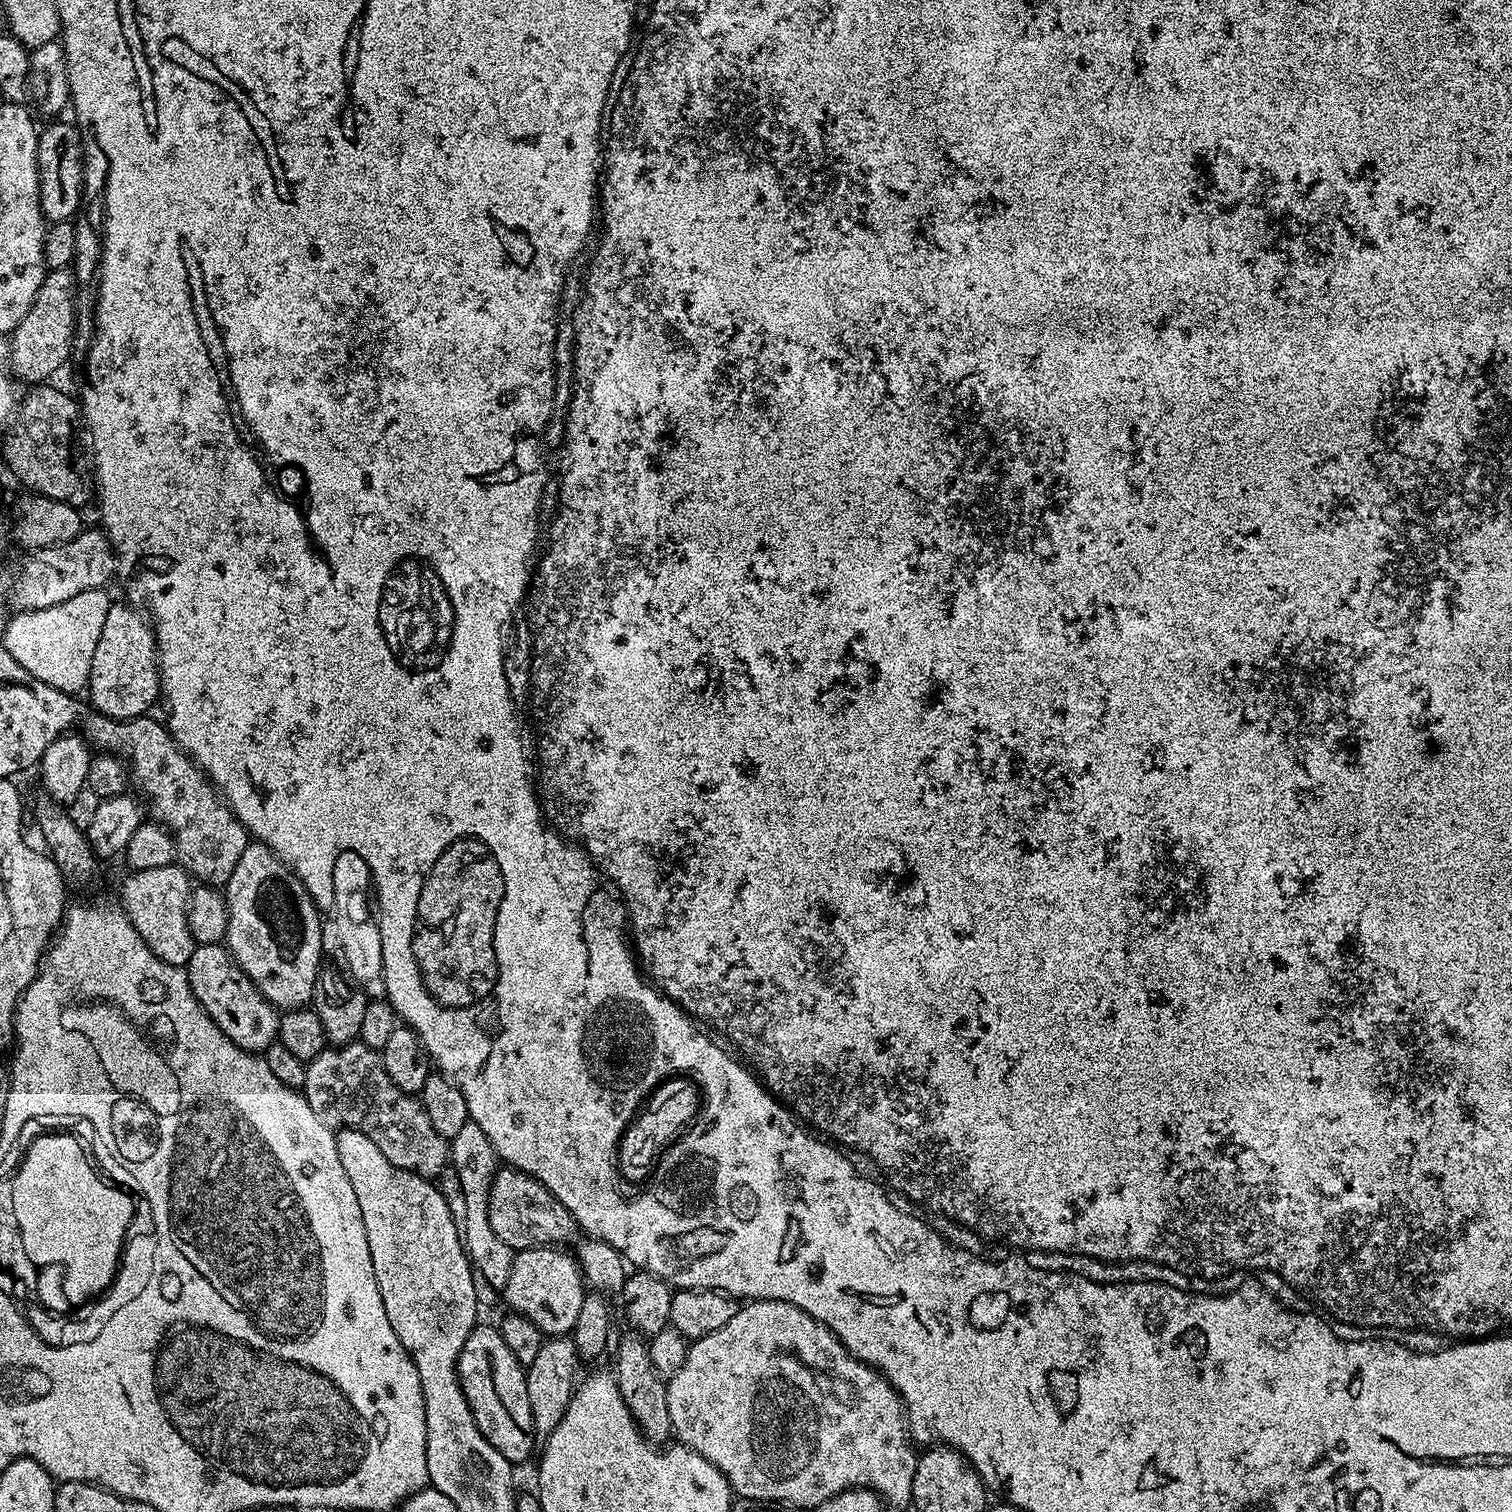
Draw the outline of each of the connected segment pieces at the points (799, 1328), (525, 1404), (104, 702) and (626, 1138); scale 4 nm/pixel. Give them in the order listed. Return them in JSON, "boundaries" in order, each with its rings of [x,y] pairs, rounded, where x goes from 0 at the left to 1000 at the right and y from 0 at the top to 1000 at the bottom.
{"boundaries":[[[[499,860],[487,864],[485,872],[483,872],[480,877],[472,880],[472,882],[467,882],[467,885],[462,885],[456,888],[454,901],[448,903],[448,906],[440,915],[443,940],[446,952],[472,968],[481,978],[481,981],[487,990],[498,993],[510,993],[513,996],[524,995],[526,997],[536,999],[554,988],[562,987],[563,984],[575,984],[583,990],[588,998],[600,998],[603,995],[606,961],[603,960],[604,956],[602,954],[595,923],[591,919],[590,915],[585,913],[579,905],[562,896],[546,876],[528,866],[528,864],[517,860]]],[[[320,874],[315,875],[311,885],[308,885],[306,890],[306,896],[302,901],[302,908],[308,922],[308,927],[313,935],[313,940],[316,946],[319,946],[321,954],[324,954],[324,956],[327,956],[327,959],[329,959],[334,966],[348,965],[352,960],[352,952],[353,953],[351,924],[348,923],[348,905],[343,901],[343,898],[340,898],[340,896],[337,896],[337,890],[335,890],[335,885],[331,882],[330,878],[325,876],[325,878]]],[[[72,399],[69,413],[63,426],[59,444],[57,460],[58,459],[63,470],[73,476],[87,476],[90,474],[96,473],[103,463],[106,460],[106,442],[103,436],[103,419],[99,411],[95,407],[92,407],[88,400]]],[[[442,712],[429,726],[423,735],[416,743],[408,759],[408,770],[413,779],[420,783],[428,780],[439,760],[460,740],[463,733],[463,722],[454,712]]]]}

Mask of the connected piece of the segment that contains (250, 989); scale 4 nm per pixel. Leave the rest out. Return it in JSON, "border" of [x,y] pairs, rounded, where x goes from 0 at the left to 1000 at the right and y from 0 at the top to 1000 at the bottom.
{"border":[[[147,624],[130,624],[128,631],[126,631],[126,636],[123,639],[123,642],[128,660],[132,663],[135,670],[149,684],[149,687],[155,689],[155,692],[163,696],[174,697],[177,696],[177,692],[183,690],[185,685],[186,670],[181,667],[179,663],[167,651],[165,647],[156,638],[155,634]]]}

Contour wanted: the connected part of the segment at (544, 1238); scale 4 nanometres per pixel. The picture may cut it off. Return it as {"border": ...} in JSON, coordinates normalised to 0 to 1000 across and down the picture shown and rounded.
{"border":[[[333,771],[329,774],[325,780],[323,800],[327,816],[329,816],[329,819],[341,828],[349,825],[373,824],[375,820],[382,817],[381,807],[377,800],[374,800],[374,798],[372,798],[372,795],[369,795],[369,792],[366,792],[366,790],[364,790],[364,787],[361,787],[361,784],[353,778],[342,775],[340,772]]]}

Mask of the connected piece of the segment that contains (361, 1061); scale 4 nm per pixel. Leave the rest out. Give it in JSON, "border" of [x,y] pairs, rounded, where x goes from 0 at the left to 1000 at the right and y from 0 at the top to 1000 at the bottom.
{"border":[[[237,689],[215,692],[207,701],[203,702],[200,722],[205,734],[210,737],[216,746],[237,747],[261,771],[281,779],[290,778],[297,772],[297,755],[293,754],[287,745],[284,745],[284,739],[282,739],[277,727],[258,716],[249,694]]]}

